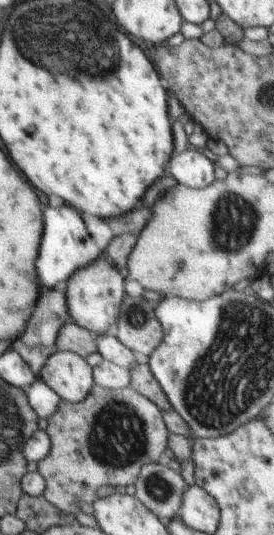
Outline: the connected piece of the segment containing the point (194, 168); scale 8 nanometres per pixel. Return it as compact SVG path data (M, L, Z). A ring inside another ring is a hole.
M200 149L175 152L170 162L168 173L175 177L178 184L193 189L203 189L216 180L215 163L202 154Z

